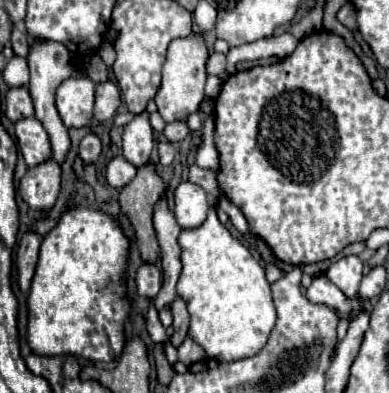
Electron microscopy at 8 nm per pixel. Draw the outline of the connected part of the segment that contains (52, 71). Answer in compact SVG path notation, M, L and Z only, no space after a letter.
M31 41L27 61L29 61L29 69L31 69L29 91L31 91L33 105L35 105L35 117L43 123L45 131L47 131L49 137L51 137L53 159L59 161L59 163L63 163L65 153L69 151L71 141L69 141L69 135L67 135L67 127L63 125L63 121L61 121L61 117L59 117L59 113L57 113L57 107L55 107L55 89L59 87L59 83L61 83L63 79L71 77L73 63L71 63L69 49L65 49L65 45L61 45L59 41L37 41L37 45L33 45L33 41Z

